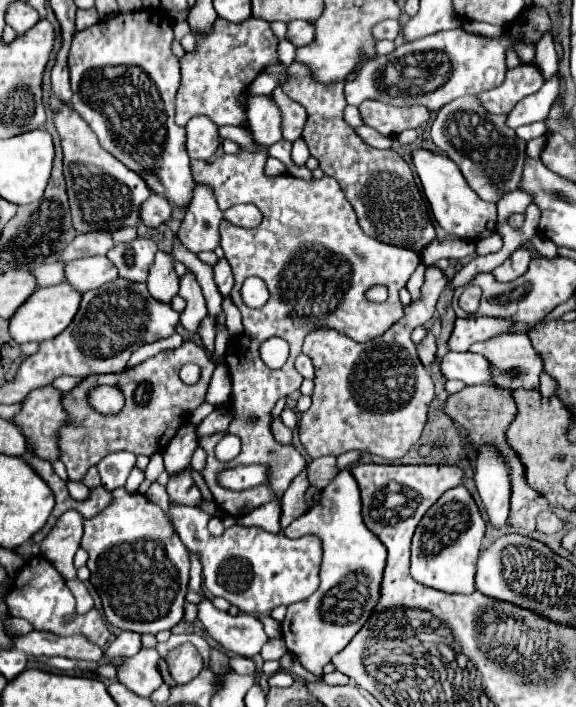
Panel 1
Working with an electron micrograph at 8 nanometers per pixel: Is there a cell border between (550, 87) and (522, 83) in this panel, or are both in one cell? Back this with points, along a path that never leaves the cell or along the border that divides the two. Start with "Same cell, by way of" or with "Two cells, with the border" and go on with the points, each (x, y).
Two cells, with the border (507, 115), (513, 111), (513, 108), (523, 98), (538, 92), (543, 87), (544, 81)

